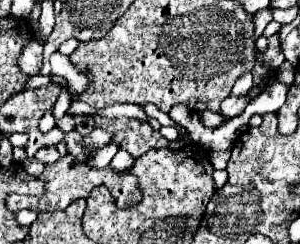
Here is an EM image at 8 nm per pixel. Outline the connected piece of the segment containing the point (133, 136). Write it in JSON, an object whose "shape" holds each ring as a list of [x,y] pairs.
{"shape":[[[93,115],[95,127],[101,127],[113,135],[111,143],[115,143],[119,149],[129,151],[133,157],[141,157],[147,153],[147,149],[159,149],[167,147],[167,139],[155,131],[147,121],[135,121],[135,119],[107,119],[101,115]]]}

